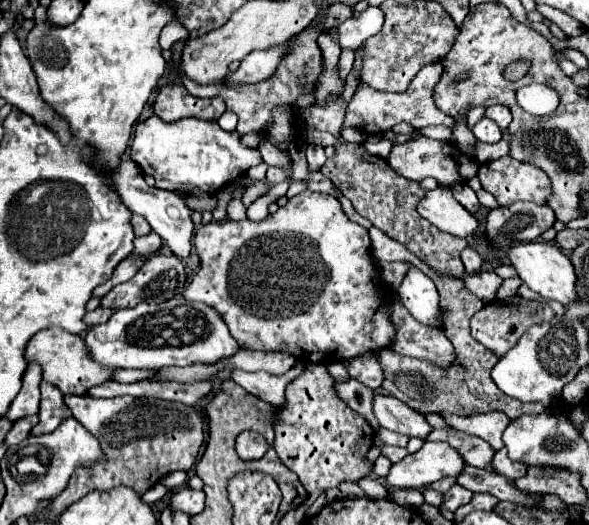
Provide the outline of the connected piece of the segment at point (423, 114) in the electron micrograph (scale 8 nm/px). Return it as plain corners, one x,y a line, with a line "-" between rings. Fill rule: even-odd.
433,63
429,67
423,67
411,81
409,85
409,91
405,93
379,93
379,91
373,91
365,85
359,85
351,103
349,103
349,109
347,109
347,115
345,115
345,125
347,127
357,127
357,129
363,129
365,127
383,127
379,131
387,131
387,127
393,127
397,123
409,123
413,127
429,127
429,125
447,125
447,127
453,127
455,119
441,113
433,101
433,87
437,85
439,77
443,73
443,65
439,63

